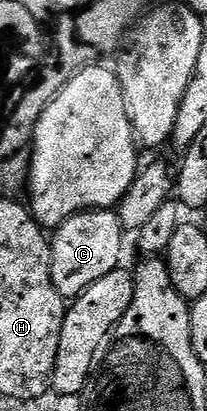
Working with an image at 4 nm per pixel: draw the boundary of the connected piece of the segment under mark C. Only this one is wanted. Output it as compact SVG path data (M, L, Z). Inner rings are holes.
M88 209L71 215L50 236L51 280L64 300L74 301L93 281L101 281L105 273L120 266L125 232L118 214L111 209Z

